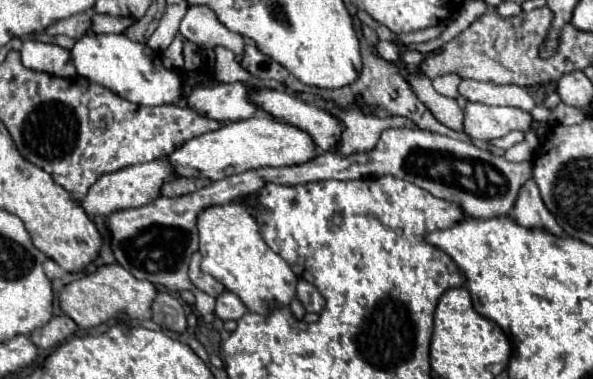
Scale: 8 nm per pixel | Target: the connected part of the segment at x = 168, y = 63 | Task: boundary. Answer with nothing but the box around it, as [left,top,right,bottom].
[162,33,184,71]

